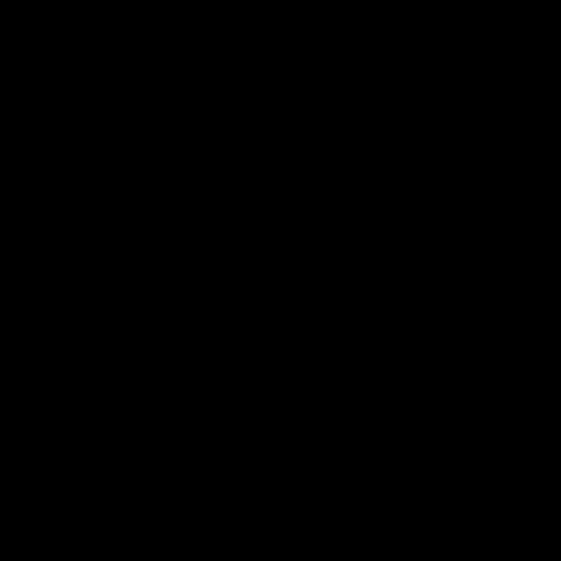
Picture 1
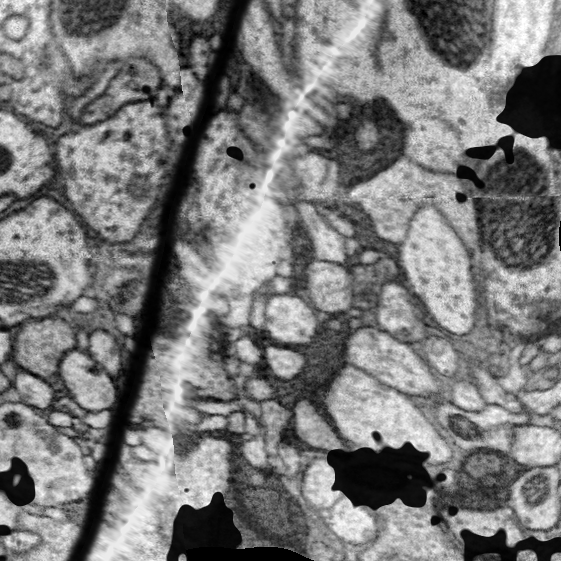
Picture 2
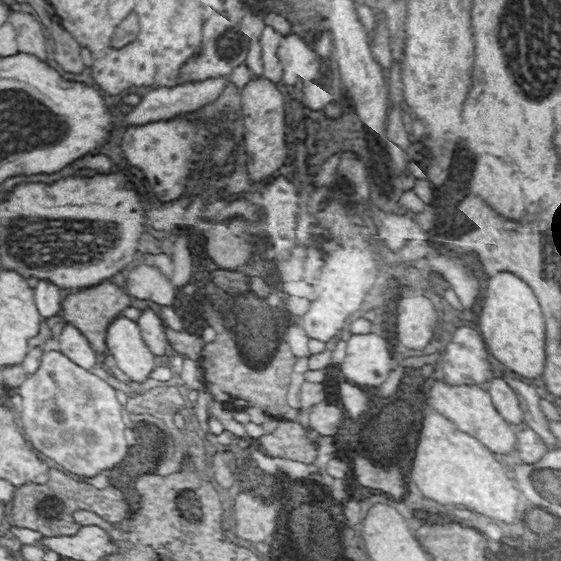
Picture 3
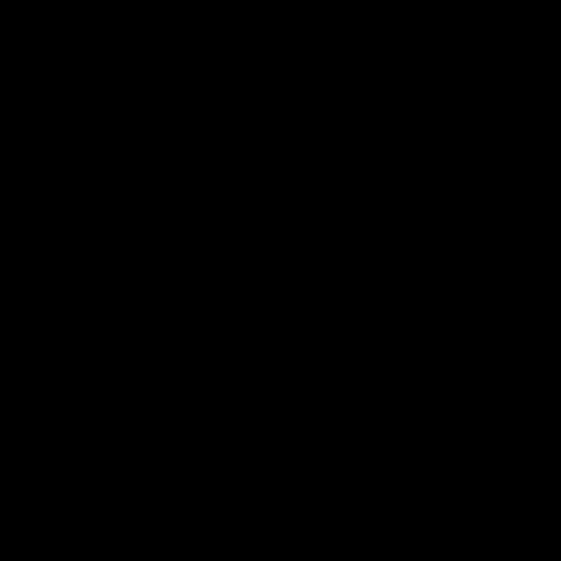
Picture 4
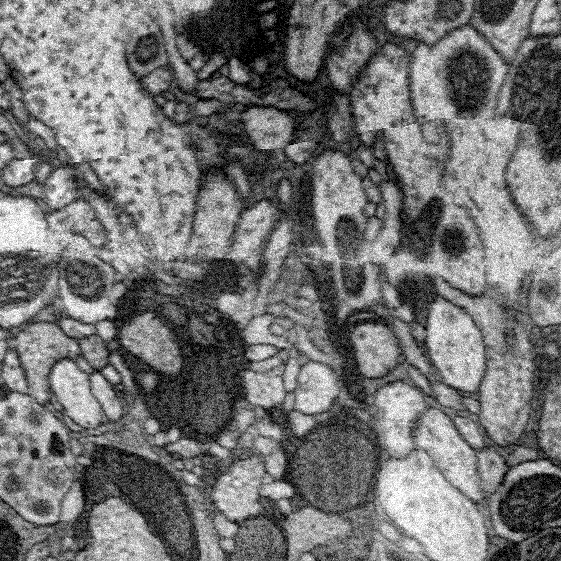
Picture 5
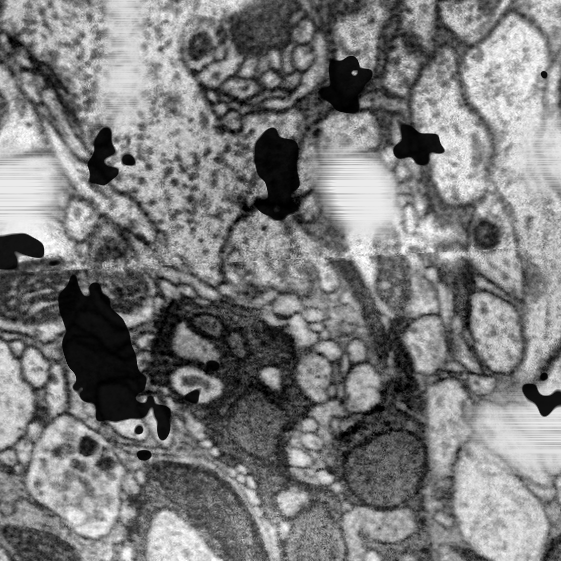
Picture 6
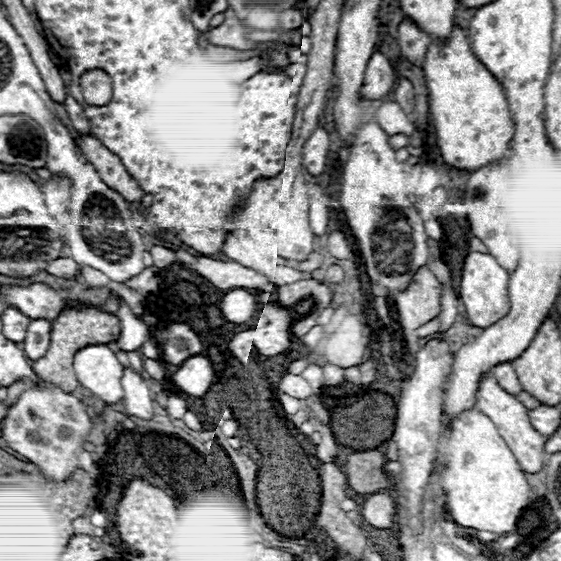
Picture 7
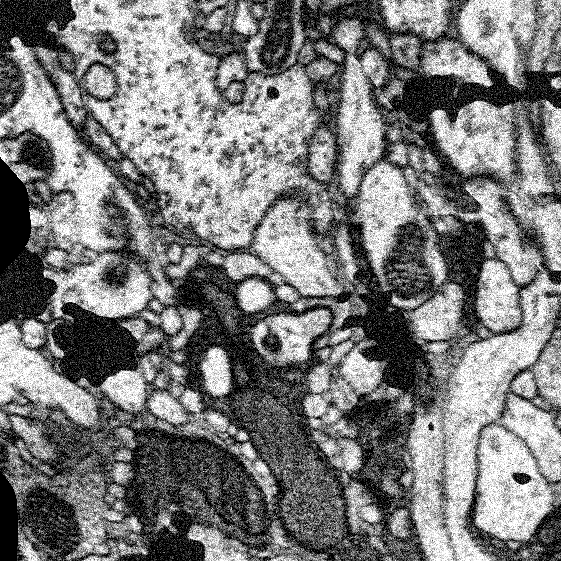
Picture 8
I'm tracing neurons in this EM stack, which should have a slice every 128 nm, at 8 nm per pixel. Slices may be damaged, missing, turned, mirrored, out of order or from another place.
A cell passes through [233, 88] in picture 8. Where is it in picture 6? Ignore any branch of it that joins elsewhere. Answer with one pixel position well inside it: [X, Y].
[233, 120]

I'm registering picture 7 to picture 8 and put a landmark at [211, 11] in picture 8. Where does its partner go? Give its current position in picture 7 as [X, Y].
[206, 18]

